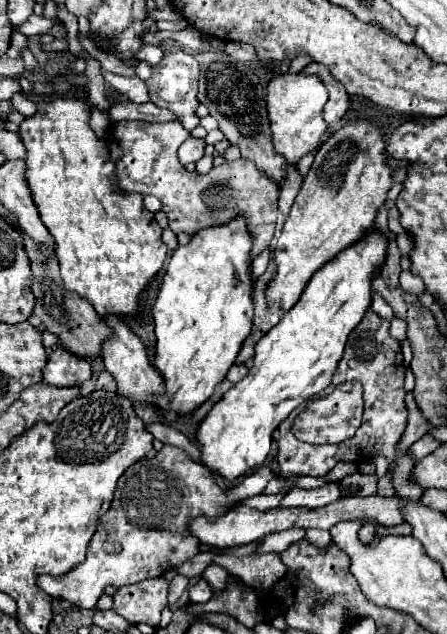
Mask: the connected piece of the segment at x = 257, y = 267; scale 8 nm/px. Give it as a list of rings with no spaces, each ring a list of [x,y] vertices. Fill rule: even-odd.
[[[264,250],[254,260],[252,265],[253,280],[257,280],[267,269],[270,261],[270,250]]]

